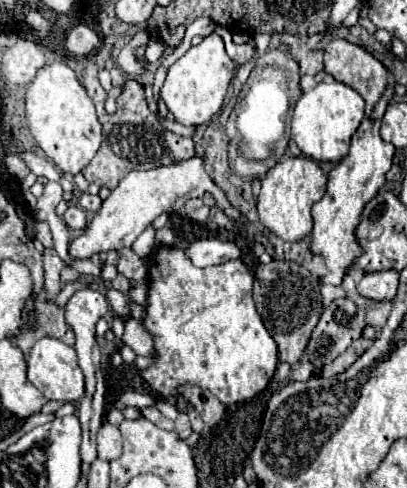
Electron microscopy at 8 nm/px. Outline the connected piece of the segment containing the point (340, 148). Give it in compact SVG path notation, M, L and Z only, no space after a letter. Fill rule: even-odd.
M324 80L314 90L306 92L294 106L292 114L292 140L298 148L312 160L318 162L338 162L348 154L350 138L358 130L364 118L364 100L362 96L336 80Z

